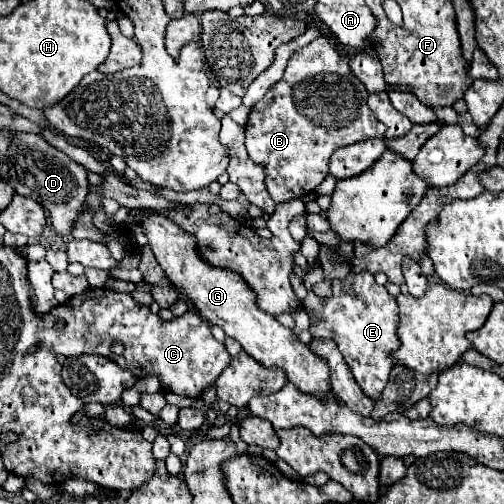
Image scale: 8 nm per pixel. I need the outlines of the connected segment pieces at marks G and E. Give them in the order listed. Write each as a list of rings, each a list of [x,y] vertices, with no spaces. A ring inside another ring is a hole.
[[[149,213],[141,217],[139,225],[143,227],[155,259],[163,267],[171,285],[175,285],[175,289],[179,289],[197,307],[201,317],[205,317],[211,325],[221,327],[227,337],[239,341],[243,351],[263,367],[281,367],[287,373],[287,379],[295,383],[303,393],[315,397],[331,397],[327,363],[307,345],[303,345],[291,329],[283,327],[275,317],[259,309],[255,293],[239,273],[211,267],[207,261],[203,261],[197,253],[197,239],[161,213]]]
[[[309,267],[309,273],[305,273],[305,287],[309,291],[305,305],[307,311],[313,311],[319,315],[319,323],[313,325],[309,331],[315,339],[333,339],[339,347],[339,351],[345,357],[345,363],[349,365],[357,385],[361,391],[377,401],[389,381],[389,373],[395,365],[395,359],[391,353],[399,349],[399,337],[397,337],[397,325],[399,325],[399,313],[397,313],[397,301],[387,293],[385,287],[379,287],[371,273],[349,273],[341,287],[345,289],[333,289],[331,297],[317,297],[313,293],[313,285],[323,281],[323,269]]]

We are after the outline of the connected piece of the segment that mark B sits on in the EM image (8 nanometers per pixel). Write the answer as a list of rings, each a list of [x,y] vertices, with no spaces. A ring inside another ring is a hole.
[[[317,37],[289,57],[283,79],[275,83],[251,109],[249,121],[245,125],[245,145],[249,157],[265,167],[265,185],[275,203],[283,203],[315,191],[315,187],[329,175],[327,161],[335,149],[375,137],[385,137],[385,125],[371,113],[367,97],[369,93],[365,85],[351,73],[347,61],[337,53],[327,37]]]

